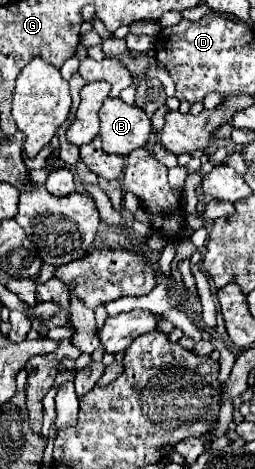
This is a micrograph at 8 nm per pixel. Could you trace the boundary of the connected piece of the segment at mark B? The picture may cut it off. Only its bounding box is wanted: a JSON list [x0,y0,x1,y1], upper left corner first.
[99,98,151,156]

